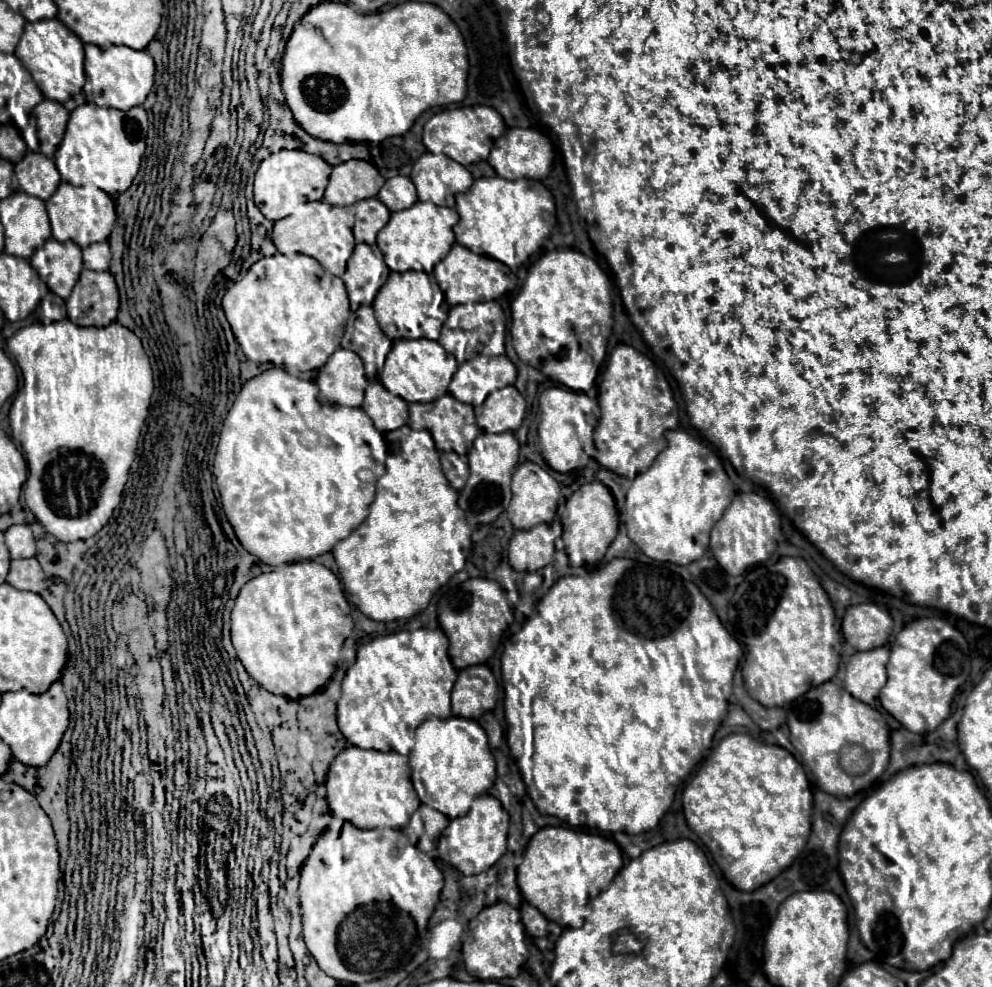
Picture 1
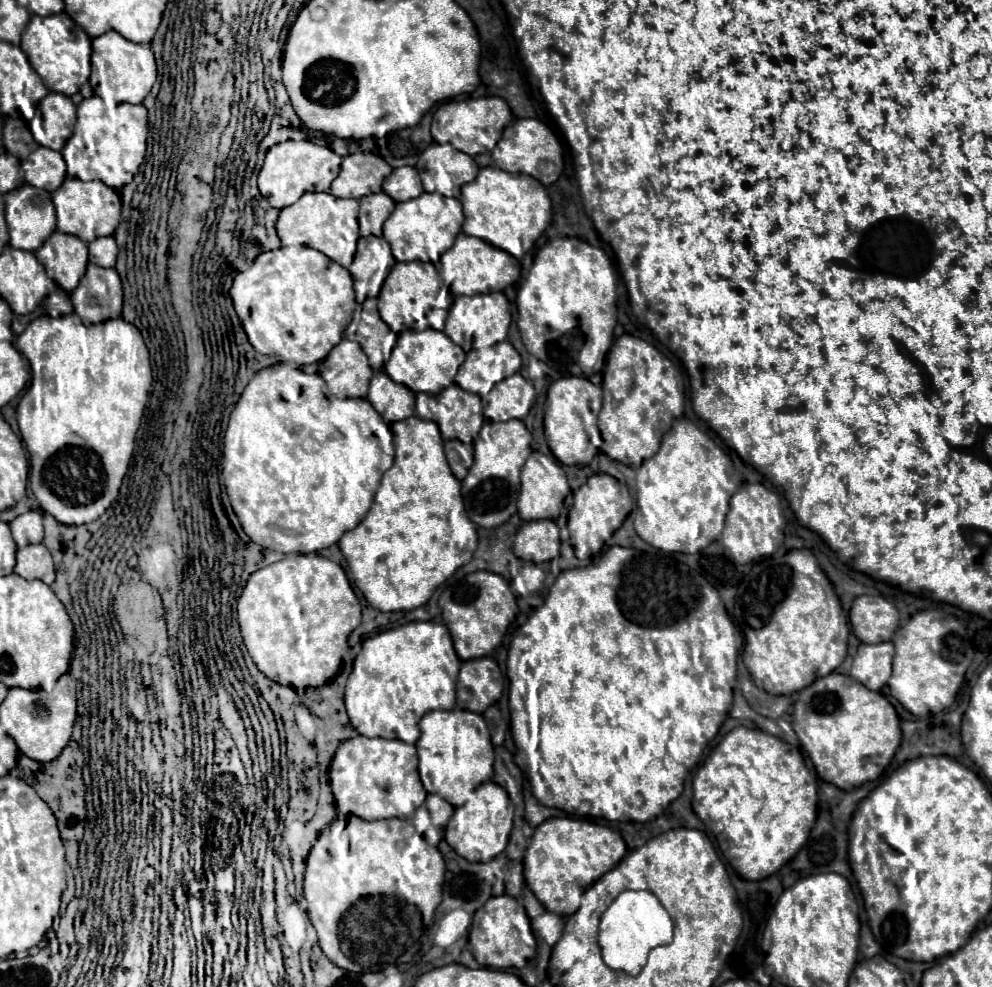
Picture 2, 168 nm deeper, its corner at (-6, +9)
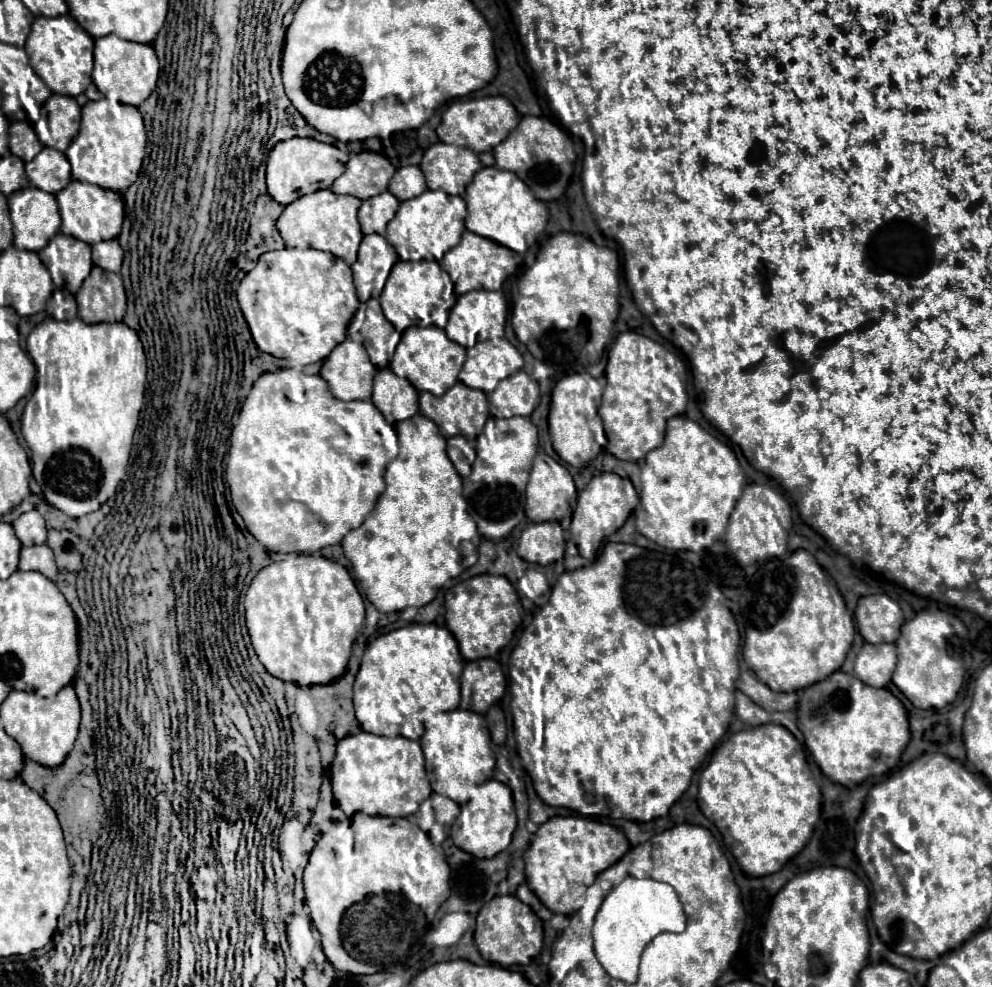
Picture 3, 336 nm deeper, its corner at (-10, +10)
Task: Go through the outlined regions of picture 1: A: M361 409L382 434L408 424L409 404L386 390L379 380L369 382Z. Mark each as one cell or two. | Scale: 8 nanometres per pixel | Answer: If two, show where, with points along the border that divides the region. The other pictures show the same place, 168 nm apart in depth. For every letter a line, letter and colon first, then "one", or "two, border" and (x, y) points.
A: one

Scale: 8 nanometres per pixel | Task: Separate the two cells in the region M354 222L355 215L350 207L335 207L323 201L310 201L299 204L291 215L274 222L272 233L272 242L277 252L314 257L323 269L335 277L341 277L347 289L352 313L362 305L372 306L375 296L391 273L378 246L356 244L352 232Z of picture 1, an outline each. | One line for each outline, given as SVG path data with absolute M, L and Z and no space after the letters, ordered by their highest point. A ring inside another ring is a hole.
M323 201L304 202L299 204L291 215L274 222L272 242L277 252L314 257L323 269L335 277L342 277L357 245L352 232L354 222L355 215L350 207L335 207Z
M367 243L355 245L346 271L341 277L347 289L352 313L362 305L372 306L375 296L382 285L385 285L390 273L378 246Z

